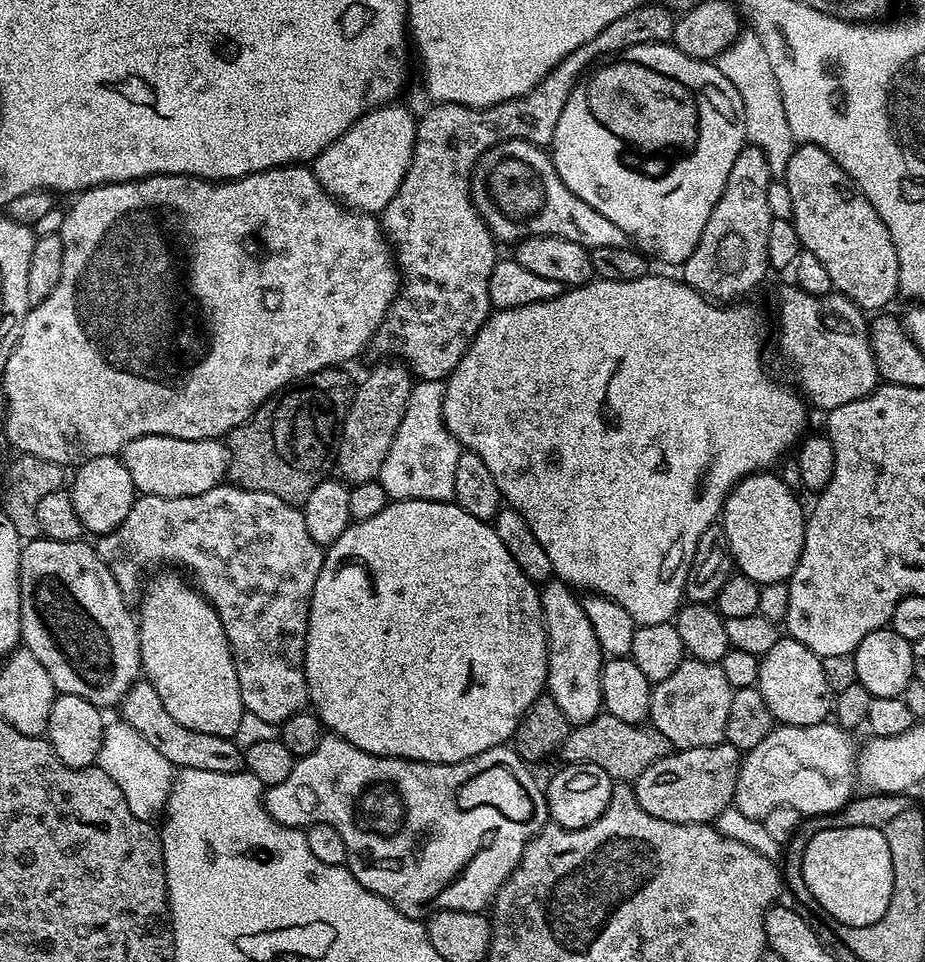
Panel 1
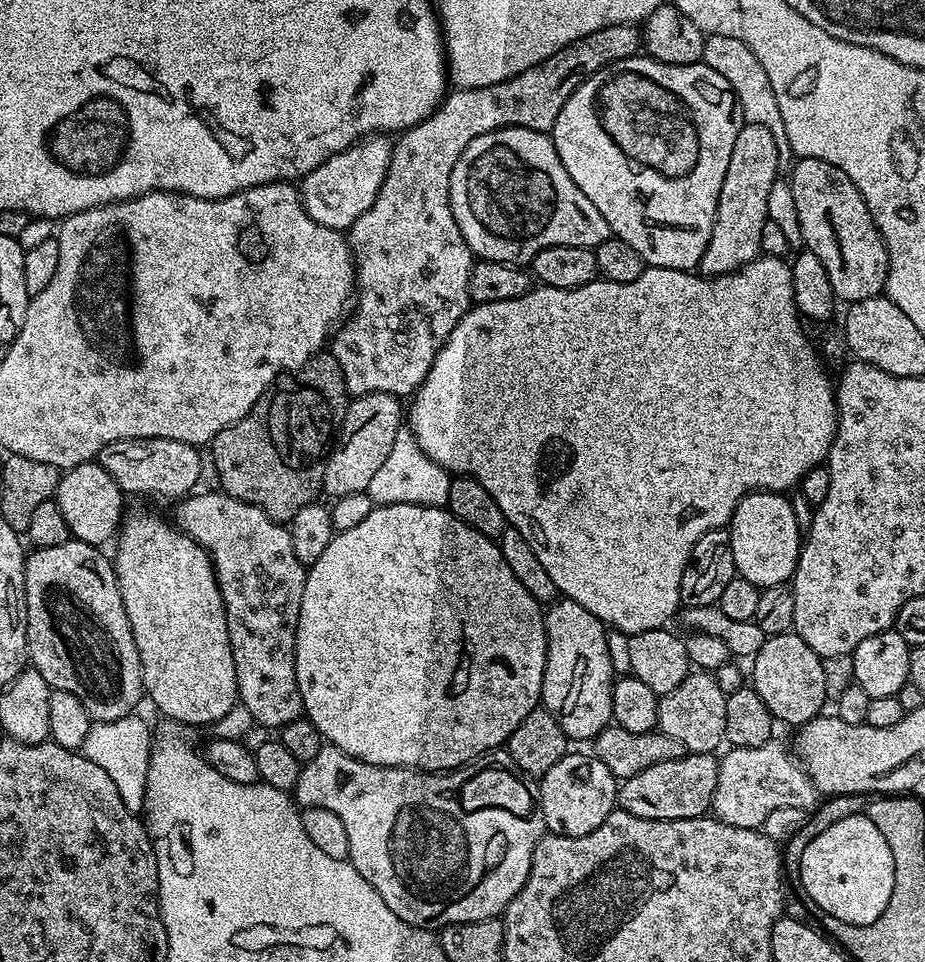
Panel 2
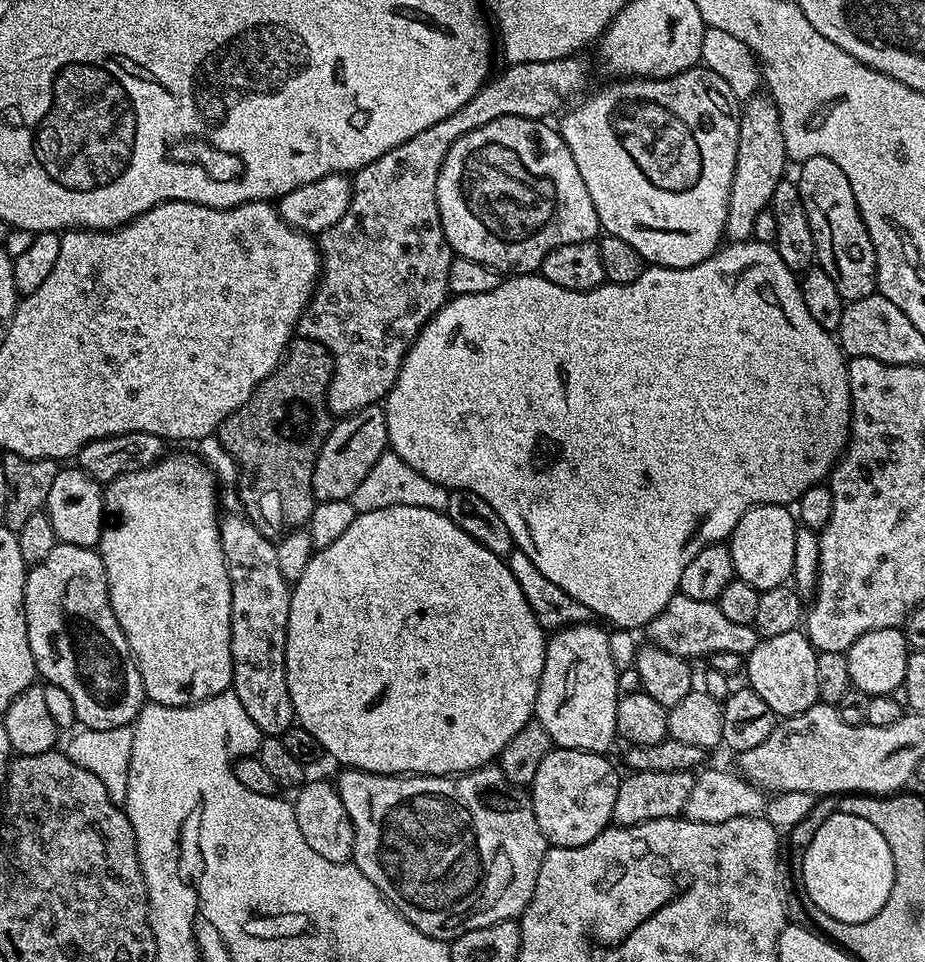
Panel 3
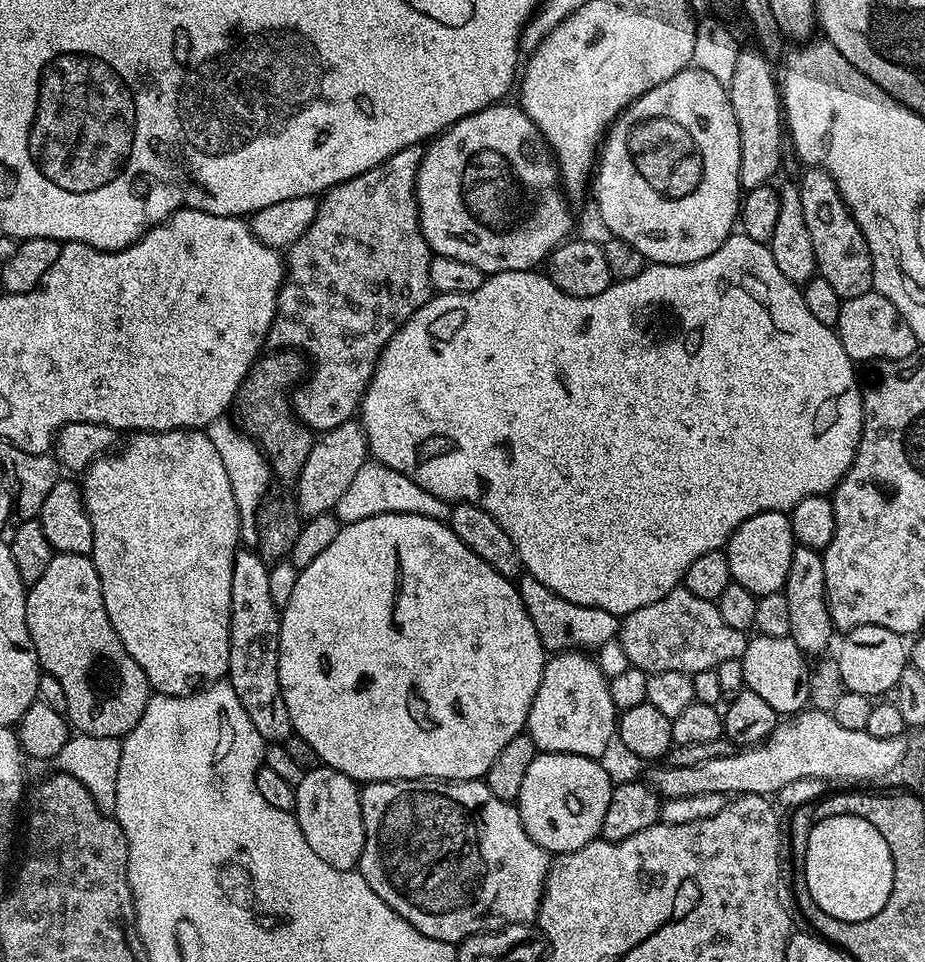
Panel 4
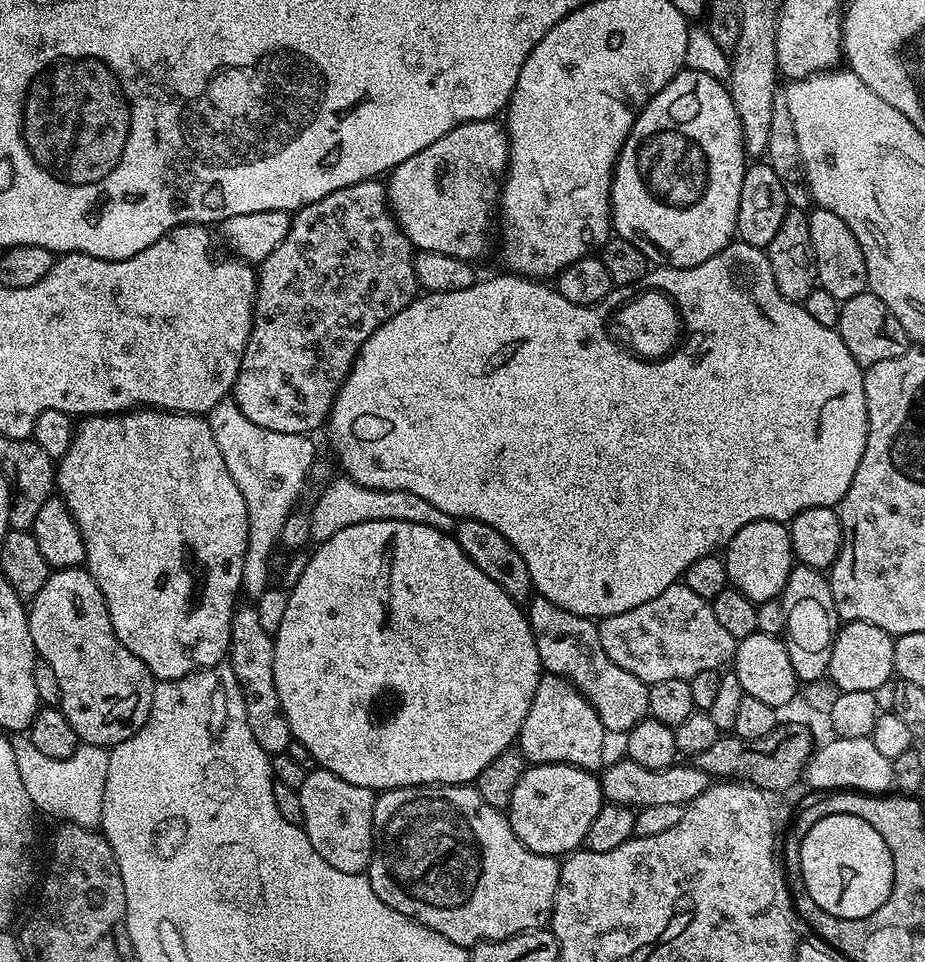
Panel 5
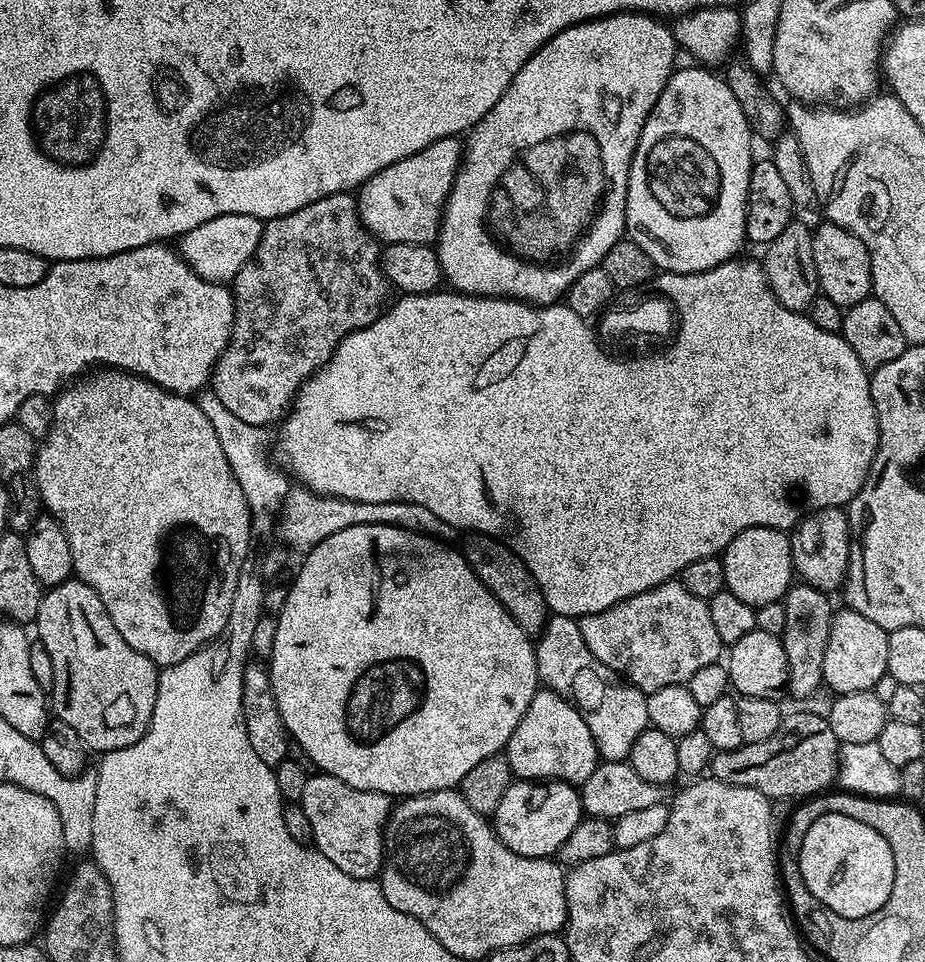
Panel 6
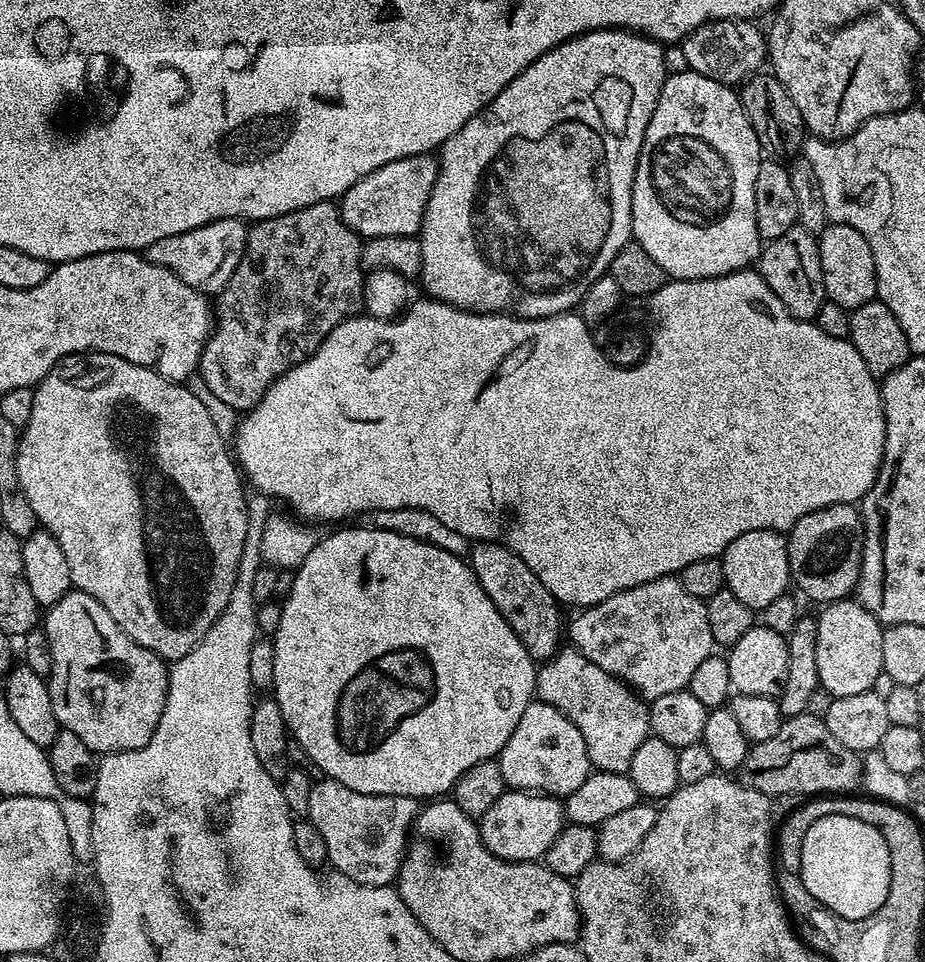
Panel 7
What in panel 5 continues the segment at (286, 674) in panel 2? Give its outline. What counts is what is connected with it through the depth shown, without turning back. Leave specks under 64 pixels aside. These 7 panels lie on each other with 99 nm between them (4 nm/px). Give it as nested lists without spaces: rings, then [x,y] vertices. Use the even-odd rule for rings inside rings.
[[[237,607],[232,613],[232,629],[228,643],[226,662],[234,670],[234,678],[242,690],[246,706],[246,722],[254,742],[269,754],[287,753],[288,744],[293,740],[292,731],[278,702],[278,686],[274,686],[274,646],[273,633],[262,630],[255,607]]]

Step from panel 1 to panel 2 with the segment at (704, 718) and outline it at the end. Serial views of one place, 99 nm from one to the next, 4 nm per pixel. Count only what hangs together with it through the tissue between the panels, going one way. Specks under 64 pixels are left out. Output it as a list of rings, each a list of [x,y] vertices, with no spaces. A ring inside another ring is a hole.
[[[703,670],[689,671],[687,678],[682,682],[682,686],[678,686],[675,690],[670,690],[670,694],[660,697],[660,705],[658,706],[658,718],[656,723],[659,731],[670,734],[670,738],[682,742],[685,753],[694,752],[711,752],[717,751],[719,744],[725,743],[724,731],[726,730],[726,702],[727,696],[718,686],[715,675]]]

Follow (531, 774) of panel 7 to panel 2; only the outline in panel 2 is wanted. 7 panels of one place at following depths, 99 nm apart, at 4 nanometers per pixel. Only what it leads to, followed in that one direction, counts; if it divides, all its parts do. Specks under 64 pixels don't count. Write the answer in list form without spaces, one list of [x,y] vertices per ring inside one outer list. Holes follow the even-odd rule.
[[[560,598],[547,605],[544,629],[548,635],[548,649],[540,691],[542,707],[554,714],[554,722],[562,726],[569,741],[591,742],[601,730],[613,723],[614,675],[606,625],[594,618],[586,606],[578,606],[578,602]]]

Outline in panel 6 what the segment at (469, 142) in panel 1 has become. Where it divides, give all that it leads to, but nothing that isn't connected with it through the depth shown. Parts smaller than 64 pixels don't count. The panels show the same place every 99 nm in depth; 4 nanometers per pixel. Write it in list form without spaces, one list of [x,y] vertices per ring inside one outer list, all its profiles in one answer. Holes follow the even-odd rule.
[[[335,192],[294,214],[275,216],[267,221],[258,250],[231,280],[236,303],[235,326],[212,371],[210,391],[218,394],[222,406],[242,422],[257,426],[275,425],[291,409],[300,385],[311,378],[336,347],[354,330],[370,326],[385,311],[386,279],[380,268],[381,245],[360,221],[356,196]]]

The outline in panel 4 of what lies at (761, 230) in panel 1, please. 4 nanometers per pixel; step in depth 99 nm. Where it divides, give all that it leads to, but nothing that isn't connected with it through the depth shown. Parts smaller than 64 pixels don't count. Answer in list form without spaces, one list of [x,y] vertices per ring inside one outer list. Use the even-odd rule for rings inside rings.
[[[741,47],[734,82],[726,85],[730,106],[734,106],[734,118],[738,122],[740,139],[740,186],[749,190],[769,183],[780,168],[780,159],[786,148],[784,109],[780,102],[780,86],[777,73],[772,73],[773,61],[759,47]]]

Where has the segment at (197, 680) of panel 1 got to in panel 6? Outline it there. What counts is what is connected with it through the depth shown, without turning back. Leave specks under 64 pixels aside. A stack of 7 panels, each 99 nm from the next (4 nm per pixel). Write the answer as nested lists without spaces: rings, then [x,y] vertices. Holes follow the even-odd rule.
[[[93,371],[87,378],[69,383],[52,400],[52,421],[47,434],[39,441],[32,474],[41,505],[47,515],[60,523],[61,530],[66,534],[66,542],[70,542],[75,579],[90,586],[90,590],[102,598],[102,606],[106,606],[106,614],[110,614],[110,622],[114,622],[114,630],[118,630],[118,634],[122,634],[122,638],[126,638],[126,642],[130,642],[138,654],[146,654],[146,658],[158,666],[177,664],[182,662],[182,658],[190,658],[190,654],[205,644],[211,644],[223,633],[230,618],[230,602],[234,602],[234,586],[238,586],[238,570],[242,570],[245,560],[249,559],[248,547],[254,541],[252,515],[246,494],[242,494],[242,486],[238,486],[238,478],[234,478],[234,470],[230,470],[230,462],[226,462],[226,454],[222,454],[218,434],[214,434],[210,418],[202,414],[195,399],[168,392],[142,376],[133,376],[131,372]]]

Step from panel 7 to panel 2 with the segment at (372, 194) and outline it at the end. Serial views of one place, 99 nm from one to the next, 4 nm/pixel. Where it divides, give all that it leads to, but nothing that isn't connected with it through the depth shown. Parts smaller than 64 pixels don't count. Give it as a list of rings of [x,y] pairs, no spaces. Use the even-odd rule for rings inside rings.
[[[503,128],[487,132],[482,134],[482,138],[474,138],[474,142],[470,142],[470,146],[466,146],[466,150],[462,150],[458,162],[454,162],[454,174],[450,174],[450,210],[454,214],[454,222],[458,222],[458,230],[462,230],[462,238],[466,238],[466,246],[470,246],[473,257],[490,262],[528,266],[539,252],[550,246],[578,246],[594,250],[602,242],[613,239],[606,218],[602,218],[602,214],[598,214],[598,206],[594,206],[594,202],[590,202],[590,198],[586,198],[586,194],[582,194],[582,190],[578,190],[574,178],[570,178],[570,174],[566,174],[566,166],[562,166],[562,158],[558,158],[558,150],[554,146],[551,135],[529,128]]]

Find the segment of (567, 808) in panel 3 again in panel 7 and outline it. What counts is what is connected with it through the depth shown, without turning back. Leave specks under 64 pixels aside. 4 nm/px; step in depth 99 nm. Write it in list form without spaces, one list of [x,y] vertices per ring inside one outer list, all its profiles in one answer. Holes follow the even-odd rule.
[[[505,790],[498,802],[494,802],[494,806],[479,817],[478,827],[486,850],[498,858],[513,862],[536,862],[544,857],[546,850],[550,850],[565,823],[564,805],[557,797],[523,790]]]

